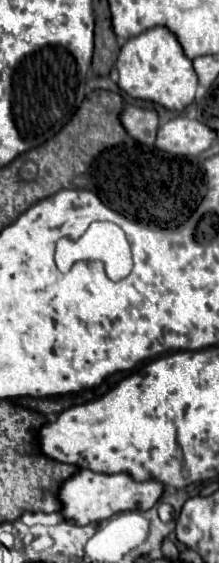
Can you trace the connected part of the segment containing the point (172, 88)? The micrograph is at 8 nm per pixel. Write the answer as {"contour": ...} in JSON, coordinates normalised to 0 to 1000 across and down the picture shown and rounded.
{"contour":[[[749,46],[685,50],[639,64],[575,71],[575,78],[548,85],[530,121],[548,128],[548,160],[603,174],[712,181],[785,199],[831,199],[886,178],[904,139],[886,131],[877,107],[849,103],[804,64]]]}

